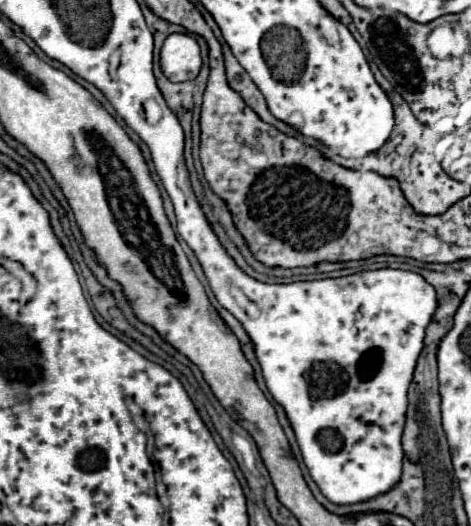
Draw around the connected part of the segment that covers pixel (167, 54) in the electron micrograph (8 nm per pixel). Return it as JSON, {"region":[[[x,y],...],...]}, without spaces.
{"region":[[[171,34],[161,48],[161,70],[171,82],[195,80],[201,70],[201,50],[193,36]]]}

